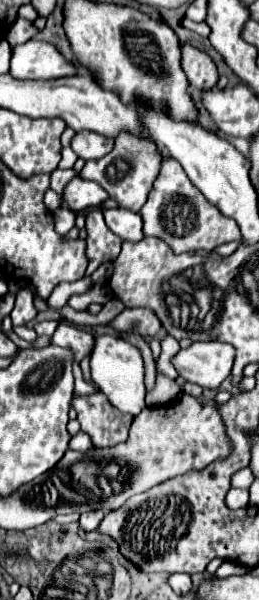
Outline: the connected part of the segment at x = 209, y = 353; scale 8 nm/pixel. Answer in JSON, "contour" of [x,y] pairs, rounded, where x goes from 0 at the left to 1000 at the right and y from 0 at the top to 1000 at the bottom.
{"contour":[[[784,568],[745,572],[730,582],[699,582],[668,598],[668,608],[714,635],[792,648],[838,648],[892,625],[900,602],[907,578],[846,568]]]}

